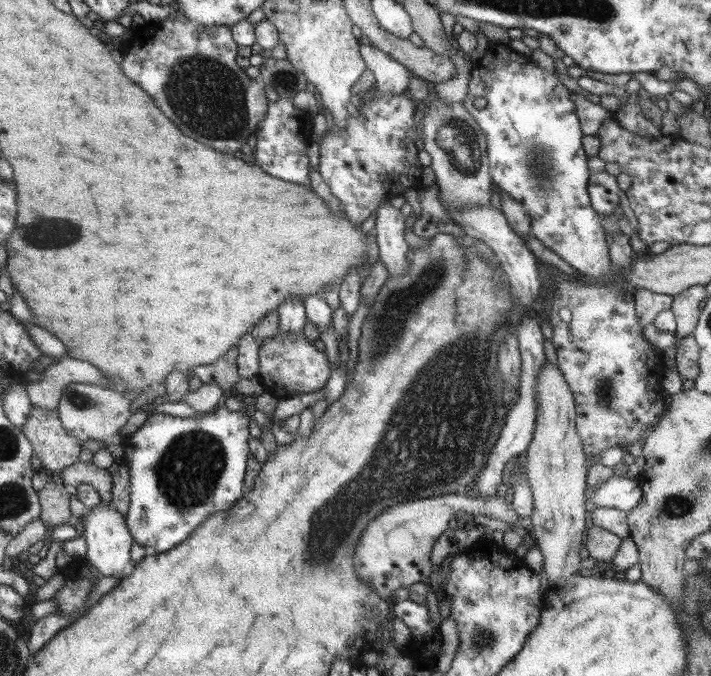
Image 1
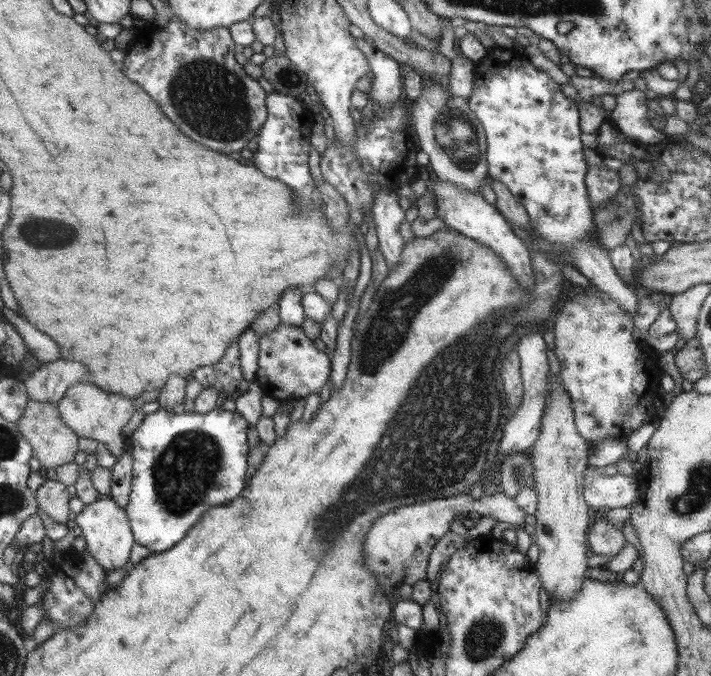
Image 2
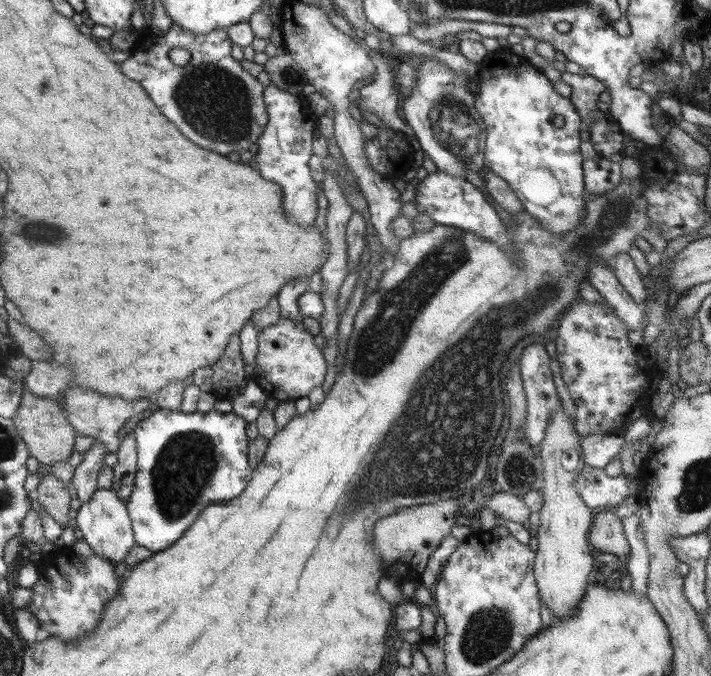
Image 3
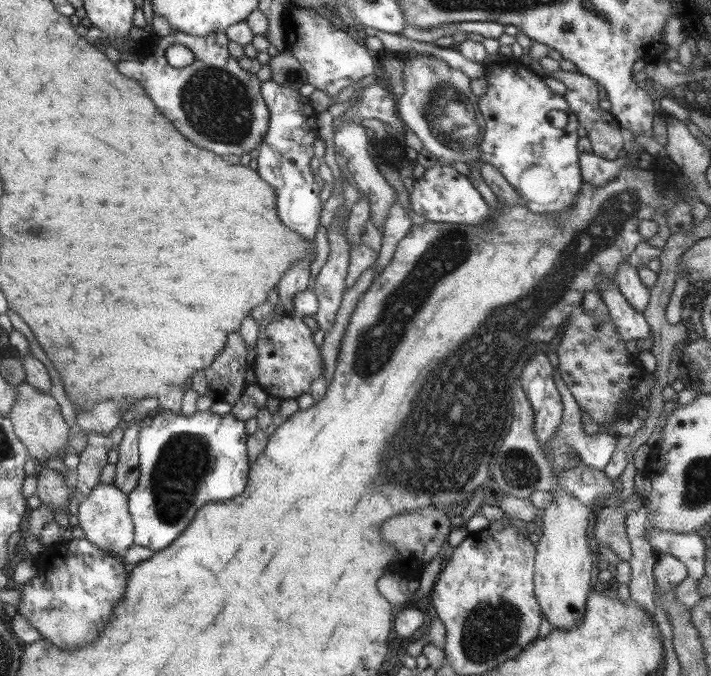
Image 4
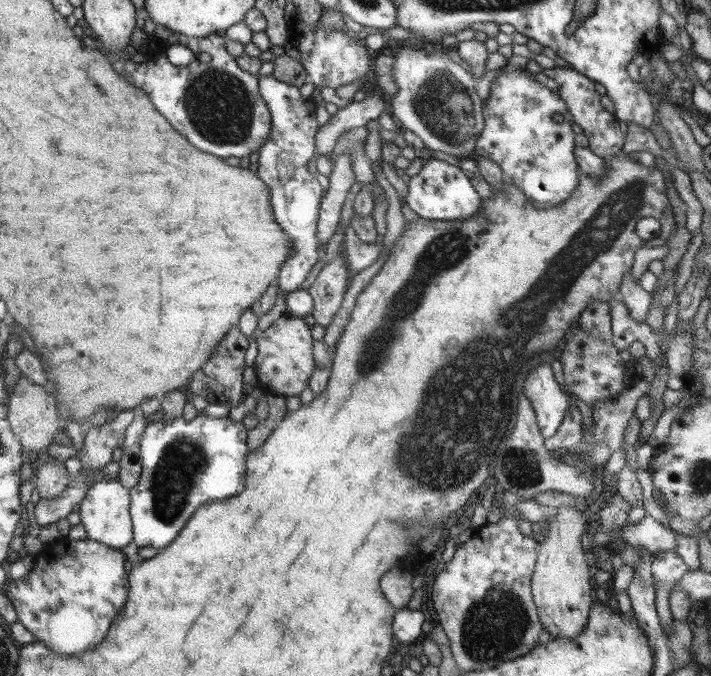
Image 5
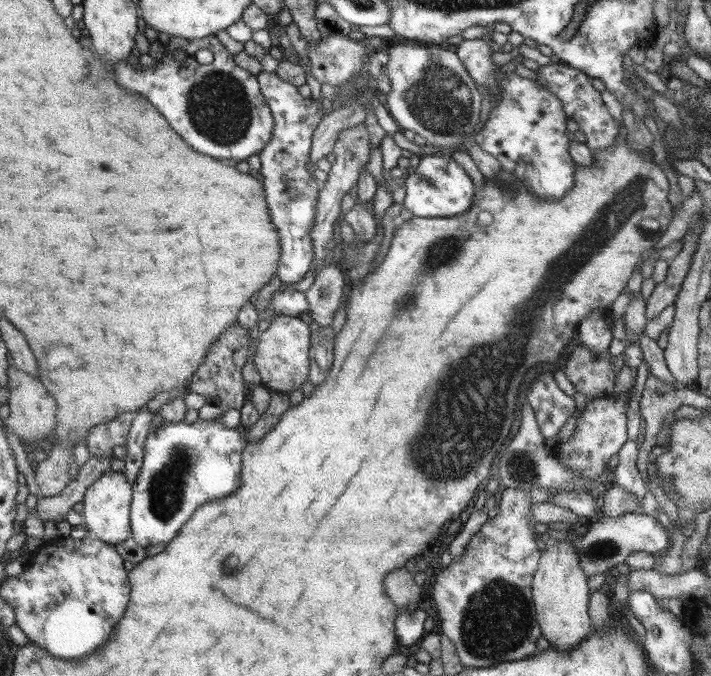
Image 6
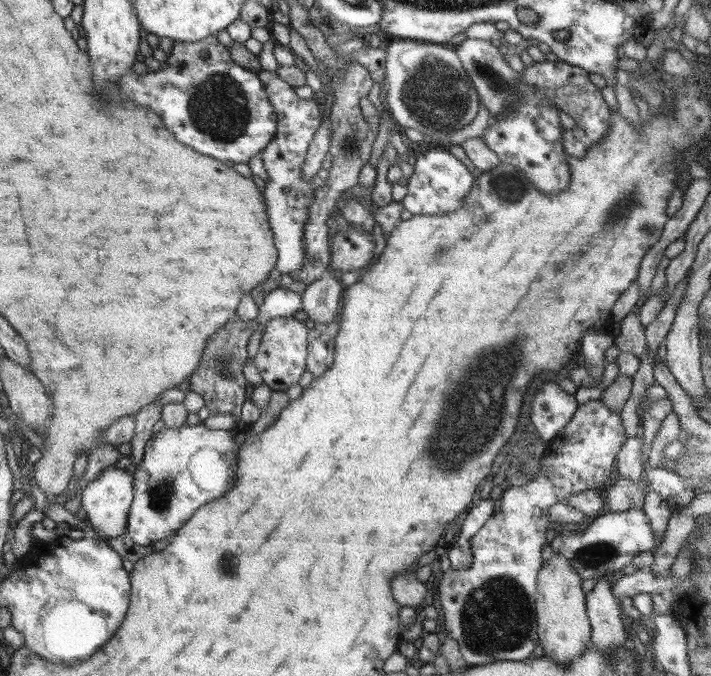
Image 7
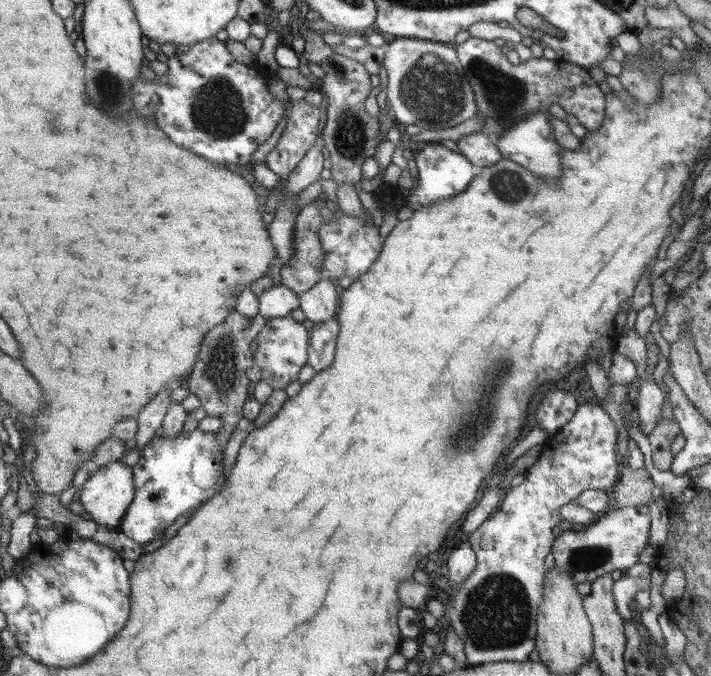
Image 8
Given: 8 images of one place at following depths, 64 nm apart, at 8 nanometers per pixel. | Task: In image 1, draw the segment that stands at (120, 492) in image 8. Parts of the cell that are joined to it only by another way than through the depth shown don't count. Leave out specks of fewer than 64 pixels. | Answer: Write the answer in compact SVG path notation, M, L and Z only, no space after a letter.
M99 502L97 506L85 510L83 516L79 517L79 522L83 523L82 535L86 542L86 554L83 559L99 572L99 576L124 578L127 573L125 564L129 562L131 538L129 538L121 513L117 512L111 504L105 505Z

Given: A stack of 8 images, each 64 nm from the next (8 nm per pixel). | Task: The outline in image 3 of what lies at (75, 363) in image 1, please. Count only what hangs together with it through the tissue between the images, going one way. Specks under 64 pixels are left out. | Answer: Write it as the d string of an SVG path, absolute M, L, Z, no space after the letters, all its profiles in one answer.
M31 361L31 370L24 377L24 388L41 398L55 399L60 391L66 390L72 370L51 362Z

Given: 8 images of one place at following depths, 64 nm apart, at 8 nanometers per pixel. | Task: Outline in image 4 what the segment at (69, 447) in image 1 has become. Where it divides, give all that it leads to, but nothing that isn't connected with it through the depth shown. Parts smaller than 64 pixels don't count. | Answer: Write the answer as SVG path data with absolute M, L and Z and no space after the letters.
M23 382L16 387L15 402L12 410L8 413L9 421L12 422L13 432L28 448L31 459L49 460L56 458L57 454L67 447L69 440L69 426L64 422L60 408L55 399L48 393L39 393L31 385Z

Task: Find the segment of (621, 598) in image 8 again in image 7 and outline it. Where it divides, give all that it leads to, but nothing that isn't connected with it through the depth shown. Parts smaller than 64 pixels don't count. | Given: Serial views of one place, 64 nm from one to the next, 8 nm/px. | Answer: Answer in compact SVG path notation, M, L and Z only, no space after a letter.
M643 567L632 574L623 575L612 584L612 595L616 598L618 605L622 607L621 597L633 598L637 594L659 594L666 596L669 590L675 586L675 579L671 575L666 577L655 576L651 569Z

